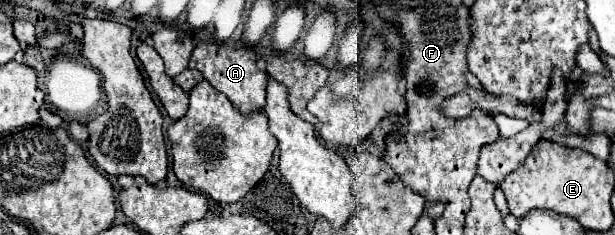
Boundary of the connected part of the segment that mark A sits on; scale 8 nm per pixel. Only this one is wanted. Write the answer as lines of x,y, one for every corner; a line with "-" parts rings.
213,40
197,42
189,68
197,68
203,72
203,78
209,80
219,92
223,92
243,114
253,110
261,110
265,104
265,86
267,74
257,66
257,54
253,48
231,48
229,44
219,44

